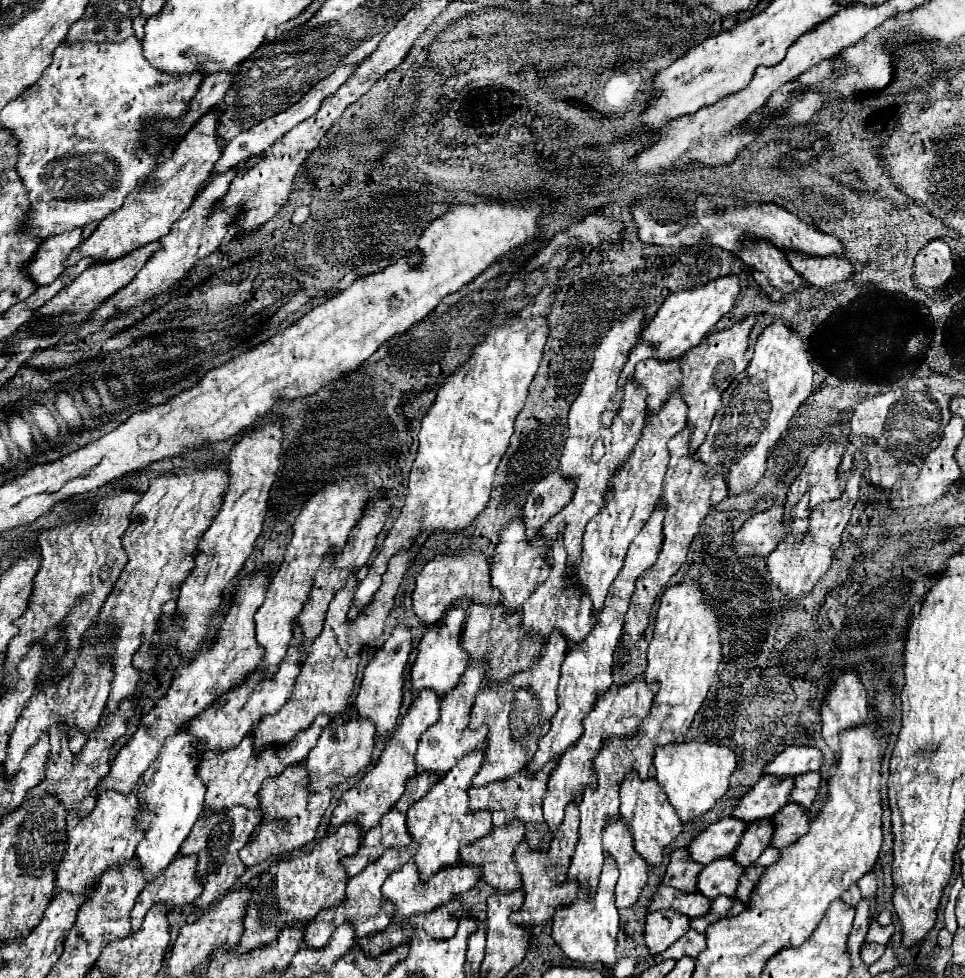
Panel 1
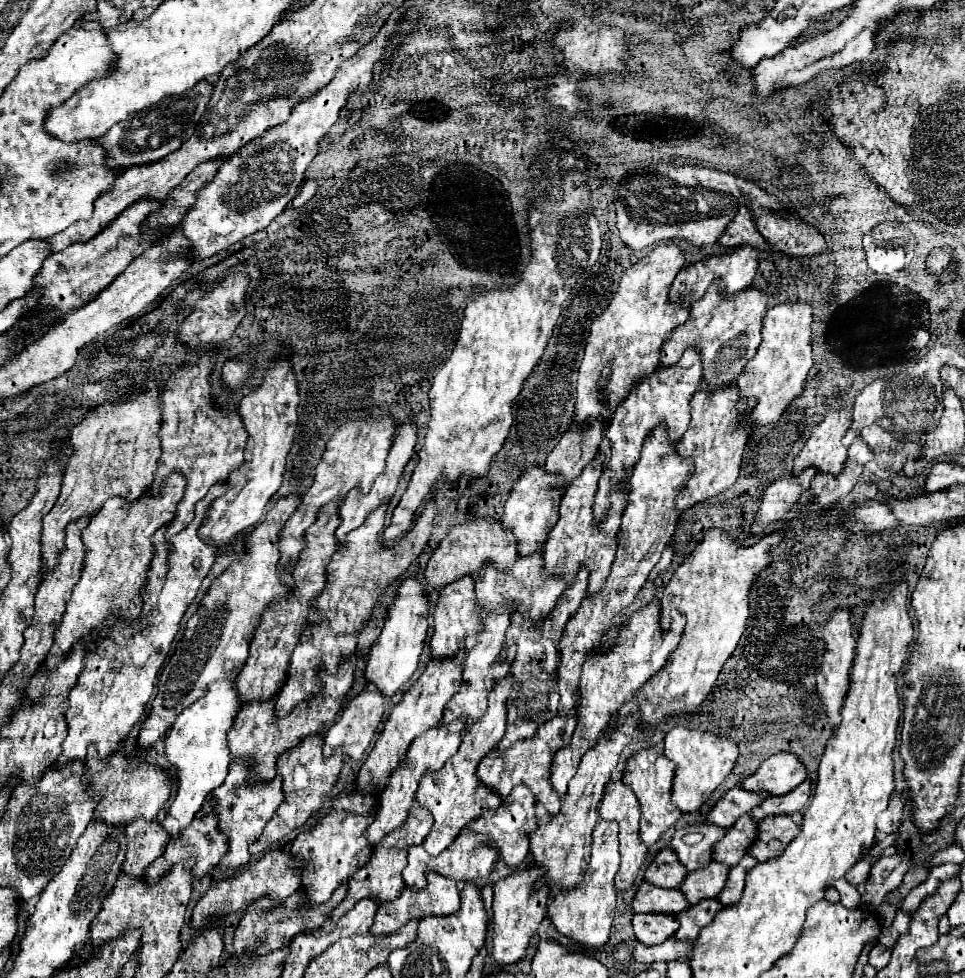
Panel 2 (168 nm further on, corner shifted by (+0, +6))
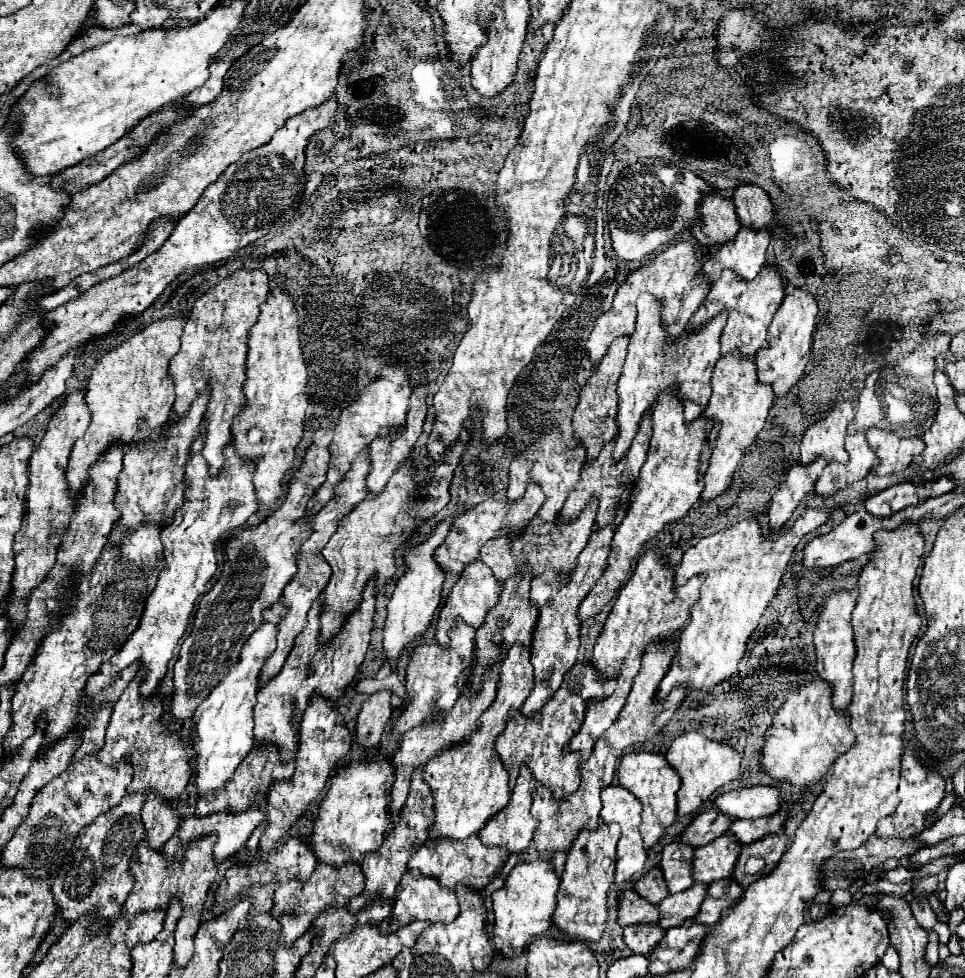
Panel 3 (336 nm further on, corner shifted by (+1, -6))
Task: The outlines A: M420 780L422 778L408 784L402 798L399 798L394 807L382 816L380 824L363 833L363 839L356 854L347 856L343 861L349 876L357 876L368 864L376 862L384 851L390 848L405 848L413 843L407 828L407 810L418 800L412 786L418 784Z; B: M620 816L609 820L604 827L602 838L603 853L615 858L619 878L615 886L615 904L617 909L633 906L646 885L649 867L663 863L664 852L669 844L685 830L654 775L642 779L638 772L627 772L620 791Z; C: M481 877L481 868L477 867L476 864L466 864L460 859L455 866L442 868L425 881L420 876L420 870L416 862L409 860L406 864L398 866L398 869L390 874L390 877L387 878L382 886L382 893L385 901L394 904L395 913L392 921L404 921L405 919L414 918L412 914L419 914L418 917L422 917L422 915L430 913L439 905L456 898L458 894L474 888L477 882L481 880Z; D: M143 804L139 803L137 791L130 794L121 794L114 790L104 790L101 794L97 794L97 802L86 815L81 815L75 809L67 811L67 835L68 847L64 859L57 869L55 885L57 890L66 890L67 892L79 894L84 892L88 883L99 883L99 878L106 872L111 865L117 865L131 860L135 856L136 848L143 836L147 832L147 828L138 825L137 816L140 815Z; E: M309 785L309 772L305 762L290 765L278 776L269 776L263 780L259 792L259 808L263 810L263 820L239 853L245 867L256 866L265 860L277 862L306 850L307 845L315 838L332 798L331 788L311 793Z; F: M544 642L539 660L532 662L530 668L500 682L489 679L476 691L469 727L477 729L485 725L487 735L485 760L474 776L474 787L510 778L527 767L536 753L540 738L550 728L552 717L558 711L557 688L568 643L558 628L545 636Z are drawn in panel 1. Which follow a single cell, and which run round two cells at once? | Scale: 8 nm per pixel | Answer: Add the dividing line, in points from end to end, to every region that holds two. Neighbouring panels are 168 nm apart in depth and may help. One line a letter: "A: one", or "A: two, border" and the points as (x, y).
A: one
B: two, border (620, 815), (631, 833), (634, 850), (650, 865)
C: one
D: one
E: one
F: one

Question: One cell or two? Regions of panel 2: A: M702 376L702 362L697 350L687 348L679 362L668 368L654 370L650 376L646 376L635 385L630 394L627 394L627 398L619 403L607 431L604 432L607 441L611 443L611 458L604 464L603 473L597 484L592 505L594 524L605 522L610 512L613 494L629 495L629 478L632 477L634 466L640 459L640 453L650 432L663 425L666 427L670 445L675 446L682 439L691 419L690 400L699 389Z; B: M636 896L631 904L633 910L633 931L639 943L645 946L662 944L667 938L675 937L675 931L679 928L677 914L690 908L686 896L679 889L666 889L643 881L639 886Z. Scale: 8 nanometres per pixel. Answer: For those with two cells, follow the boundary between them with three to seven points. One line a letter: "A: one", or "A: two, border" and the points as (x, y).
A: one
B: two, border (633, 913), (665, 912), (676, 915)

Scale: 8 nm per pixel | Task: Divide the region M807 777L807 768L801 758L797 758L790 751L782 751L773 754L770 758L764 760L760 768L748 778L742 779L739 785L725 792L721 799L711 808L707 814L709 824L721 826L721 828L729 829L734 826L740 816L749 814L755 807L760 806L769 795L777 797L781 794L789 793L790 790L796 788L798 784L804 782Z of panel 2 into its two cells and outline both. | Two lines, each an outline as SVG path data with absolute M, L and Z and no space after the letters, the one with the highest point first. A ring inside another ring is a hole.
M782 751L764 760L754 774L740 781L739 786L751 793L777 797L789 793L807 778L807 768L801 758L790 751Z
M739 785L725 792L721 799L707 814L709 824L729 829L734 826L740 816L749 814L755 807L760 806L768 798L767 793L751 793Z

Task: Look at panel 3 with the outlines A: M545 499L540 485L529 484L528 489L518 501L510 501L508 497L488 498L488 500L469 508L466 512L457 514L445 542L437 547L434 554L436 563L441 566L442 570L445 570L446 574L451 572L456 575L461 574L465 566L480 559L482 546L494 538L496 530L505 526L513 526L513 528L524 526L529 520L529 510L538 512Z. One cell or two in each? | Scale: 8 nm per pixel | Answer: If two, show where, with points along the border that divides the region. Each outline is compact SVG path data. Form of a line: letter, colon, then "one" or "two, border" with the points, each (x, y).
A: one

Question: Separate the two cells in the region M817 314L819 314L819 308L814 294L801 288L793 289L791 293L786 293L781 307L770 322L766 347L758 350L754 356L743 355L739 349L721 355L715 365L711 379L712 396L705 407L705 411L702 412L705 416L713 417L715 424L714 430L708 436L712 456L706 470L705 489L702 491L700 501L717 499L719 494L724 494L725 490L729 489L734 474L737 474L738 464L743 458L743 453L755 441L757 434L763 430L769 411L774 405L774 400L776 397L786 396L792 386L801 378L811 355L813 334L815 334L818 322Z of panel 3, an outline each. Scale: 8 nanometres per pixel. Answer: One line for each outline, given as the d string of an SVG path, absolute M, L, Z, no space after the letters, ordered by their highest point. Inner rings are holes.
M801 288L786 293L783 303L773 316L768 329L768 343L755 353L754 358L758 368L758 381L773 387L776 397L789 393L804 373L811 355L813 337L817 328L819 308L814 294Z
M739 349L721 355L711 379L712 396L702 412L715 420L714 430L708 436L712 456L705 474L705 489L700 501L712 501L729 489L743 453L763 430L776 396L773 387L758 381L758 368L754 356L743 355Z

